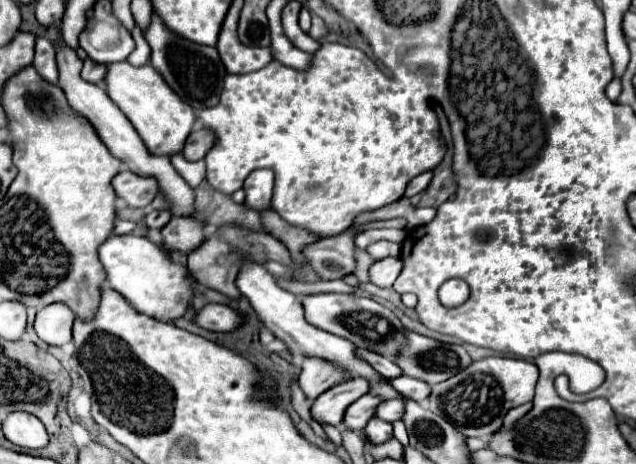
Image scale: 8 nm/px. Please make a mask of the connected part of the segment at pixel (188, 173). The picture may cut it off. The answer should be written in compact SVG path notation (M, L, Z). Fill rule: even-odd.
M195 161L191 165L175 165L175 169L179 171L179 175L193 187L197 189L203 181L205 181L205 175L207 175L207 169L205 169L205 161Z

